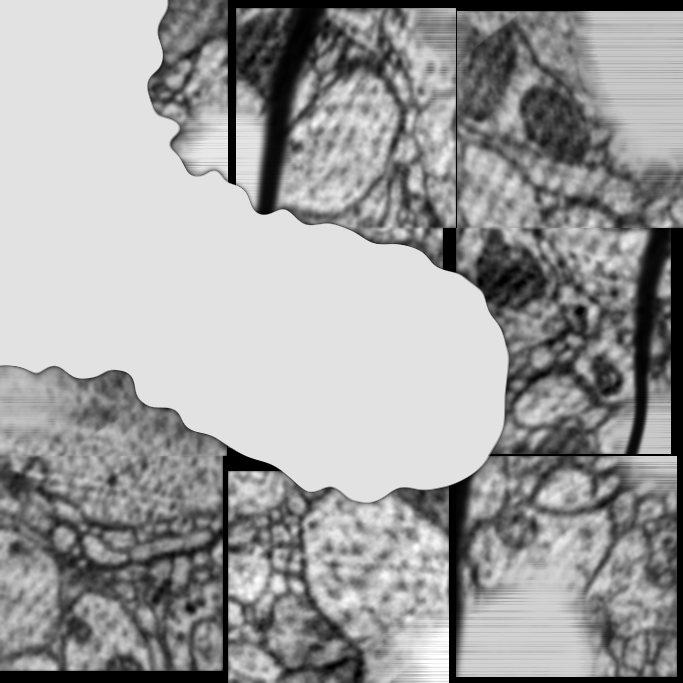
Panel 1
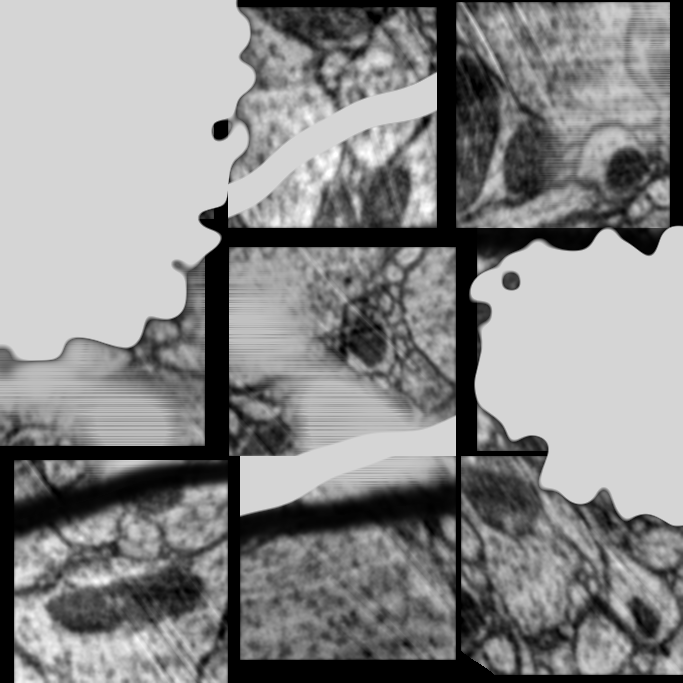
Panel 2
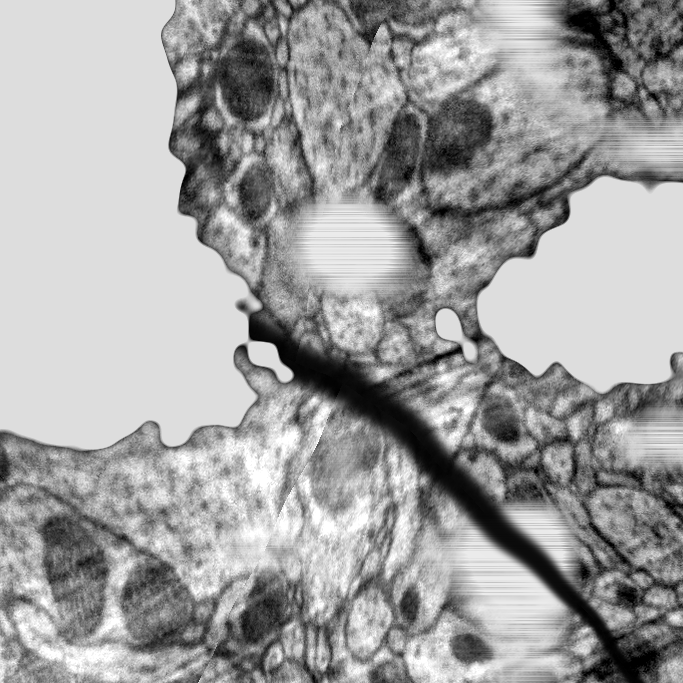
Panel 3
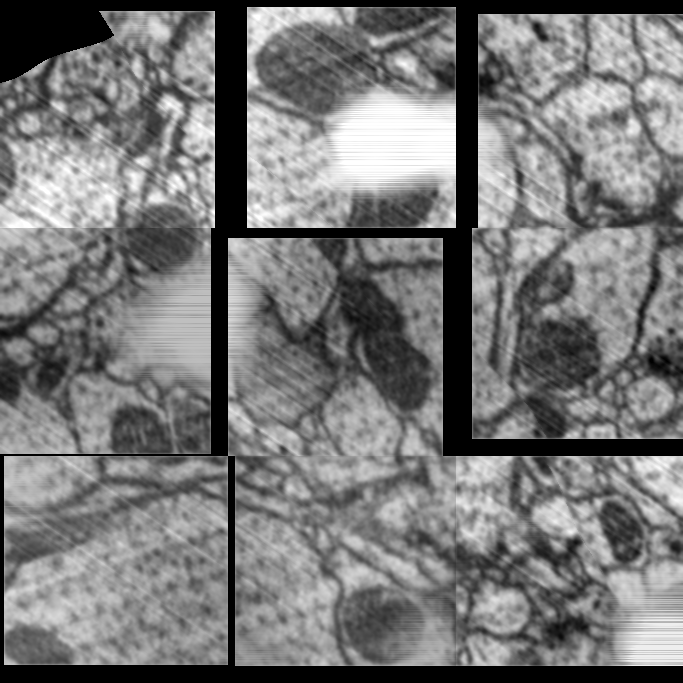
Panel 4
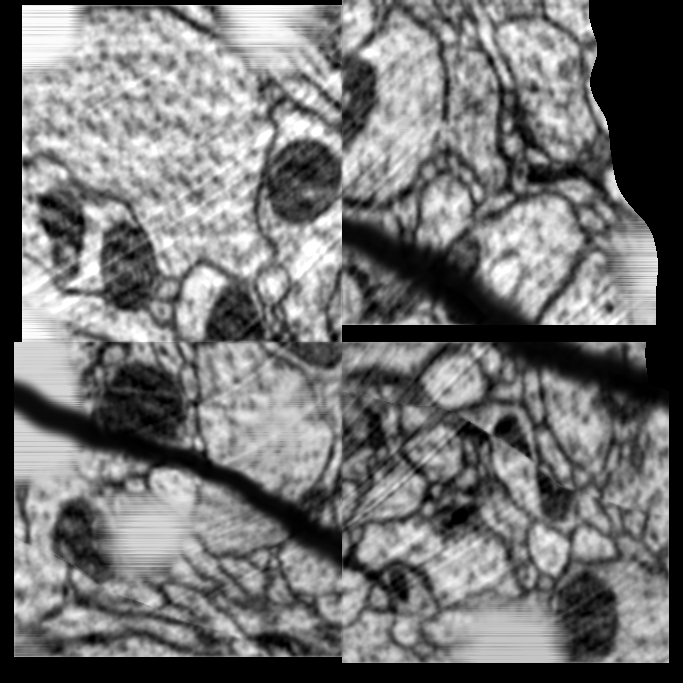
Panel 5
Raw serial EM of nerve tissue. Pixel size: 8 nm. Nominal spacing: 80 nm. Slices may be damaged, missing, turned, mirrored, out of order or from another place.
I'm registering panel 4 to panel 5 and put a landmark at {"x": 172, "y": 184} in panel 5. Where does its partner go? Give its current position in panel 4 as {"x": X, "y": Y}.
{"x": 251, "y": 658}

